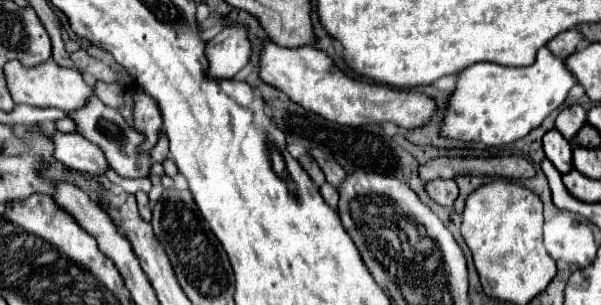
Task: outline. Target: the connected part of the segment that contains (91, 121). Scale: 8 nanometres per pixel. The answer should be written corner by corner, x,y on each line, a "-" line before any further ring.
89,96
81,108
67,112
67,116
77,124
77,134
81,134
83,138
97,144
103,150
109,166
119,176
143,178
149,174
149,168
151,168
149,156
137,156
137,144
141,144
141,136
137,136
137,132
133,132
133,128
123,120
123,116
115,108
105,106
97,96

